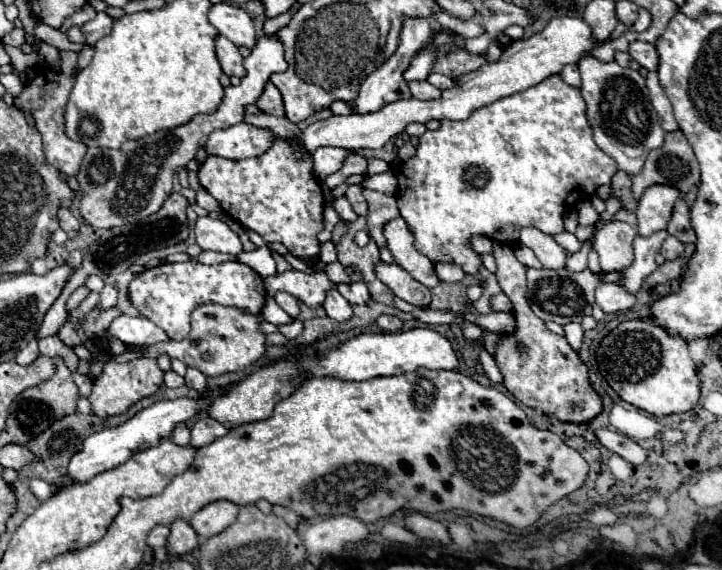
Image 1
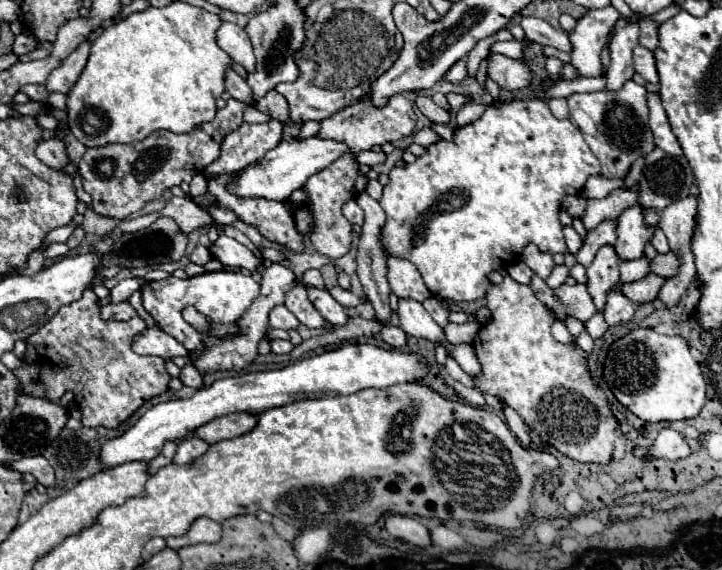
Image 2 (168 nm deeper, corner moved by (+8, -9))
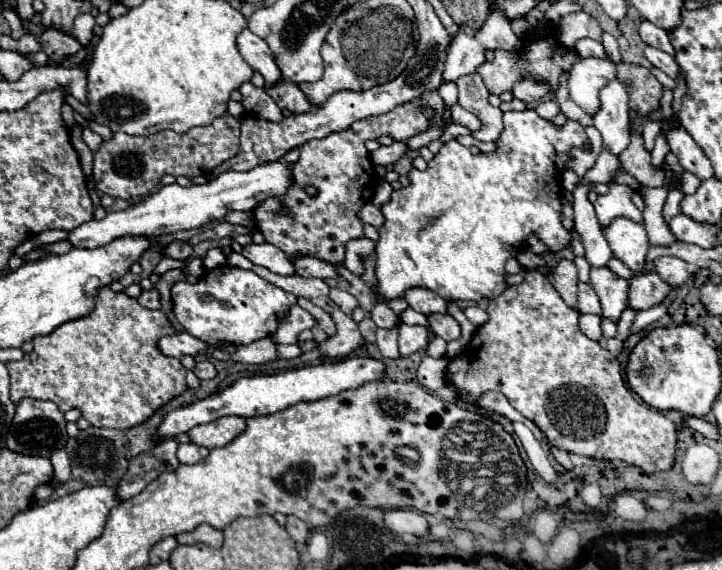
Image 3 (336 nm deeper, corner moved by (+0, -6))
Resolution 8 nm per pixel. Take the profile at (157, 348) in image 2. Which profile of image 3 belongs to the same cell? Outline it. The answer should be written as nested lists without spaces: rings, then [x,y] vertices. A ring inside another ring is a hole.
[[[186,331],[174,333],[174,335],[164,335],[158,341],[158,349],[168,355],[168,357],[182,357],[182,355],[198,355],[208,349],[208,345]]]

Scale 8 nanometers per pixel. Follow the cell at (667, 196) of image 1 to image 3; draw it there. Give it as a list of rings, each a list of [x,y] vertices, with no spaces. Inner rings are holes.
[[[618,217],[602,233],[612,247],[614,257],[618,257],[632,271],[640,273],[650,247],[644,225],[628,217]]]

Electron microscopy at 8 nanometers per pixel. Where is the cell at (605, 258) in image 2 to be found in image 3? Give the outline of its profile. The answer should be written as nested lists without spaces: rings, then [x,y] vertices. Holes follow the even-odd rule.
[[[592,267],[590,285],[600,297],[602,315],[612,321],[618,321],[620,313],[628,305],[628,281],[616,277],[608,267]]]

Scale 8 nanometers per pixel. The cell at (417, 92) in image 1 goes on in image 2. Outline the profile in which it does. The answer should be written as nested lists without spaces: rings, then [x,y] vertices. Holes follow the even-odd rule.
[[[420,96],[420,98],[416,100],[416,106],[418,106],[418,110],[420,110],[428,120],[432,120],[434,124],[448,124],[448,122],[450,122],[450,112],[444,110],[444,108],[440,108],[440,106],[436,106],[436,104],[432,102],[432,98]]]

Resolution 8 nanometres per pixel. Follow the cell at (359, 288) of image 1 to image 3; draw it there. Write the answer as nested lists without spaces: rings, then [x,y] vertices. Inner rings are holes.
[[[378,303],[374,309],[372,309],[372,319],[374,319],[374,323],[378,325],[378,327],[384,327],[384,329],[390,329],[390,327],[394,327],[400,319],[396,317],[396,313],[388,307],[388,305],[384,305],[384,303]]]

